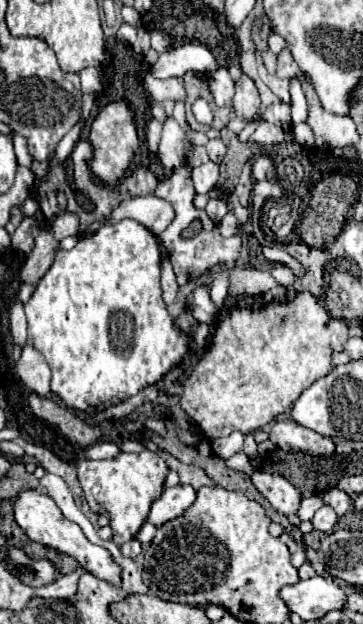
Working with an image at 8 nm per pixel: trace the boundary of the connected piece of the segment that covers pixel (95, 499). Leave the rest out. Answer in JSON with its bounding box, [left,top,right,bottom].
[78,450,168,546]

